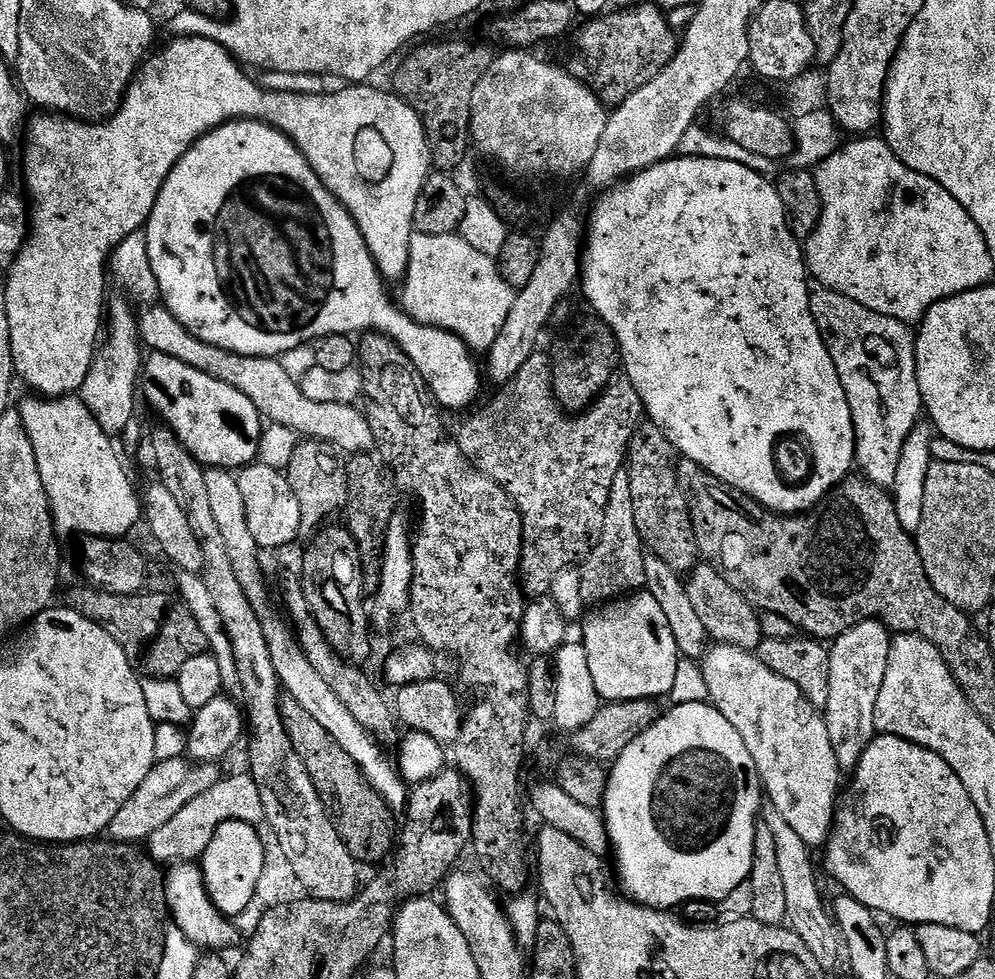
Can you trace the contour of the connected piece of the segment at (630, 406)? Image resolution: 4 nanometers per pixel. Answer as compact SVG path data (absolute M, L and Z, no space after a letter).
M538 350L526 360L525 365L522 366L515 379L509 381L485 408L479 408L477 407L471 413L473 416L460 428L460 436L458 435L460 449L464 457L475 468L482 470L482 474L494 478L494 482L498 482L498 486L502 486L506 490L506 494L510 494L510 498L516 503L516 509L520 511L522 522L528 526L524 530L524 553L520 559L522 587L529 597L547 597L551 593L552 583L558 578L558 574L562 574L577 562L583 561L603 534L603 524L606 522L607 503L610 502L611 487L614 485L615 475L625 467L628 447L632 445L632 436L645 419L644 403L641 395L638 394L627 378L616 378L596 397L591 408L585 408L579 414L569 414L560 407L560 401L557 400L556 392L553 390L551 357L545 351Z

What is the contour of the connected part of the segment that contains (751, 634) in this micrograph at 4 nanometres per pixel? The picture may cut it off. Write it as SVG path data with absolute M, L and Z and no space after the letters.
M707 562L697 563L696 567L692 569L687 577L686 587L690 594L690 603L694 605L694 611L698 613L698 618L706 626L708 635L713 641L729 644L747 652L759 649L761 640L765 639L762 634L762 626L759 625L760 612L753 608L751 602L746 597L738 594L738 590L734 590L730 586L730 582L726 582L726 578L722 578L722 574L714 565Z

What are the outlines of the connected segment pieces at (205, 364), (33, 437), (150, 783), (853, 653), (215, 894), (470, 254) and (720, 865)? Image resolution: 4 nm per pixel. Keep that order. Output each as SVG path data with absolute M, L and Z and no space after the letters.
M148 306L143 311L138 319L140 340L145 349L148 347L152 352L178 358L178 362L186 362L186 366L194 366L194 370L202 370L202 374L210 374L210 378L218 378L218 382L226 382L226 386L234 386L234 390L246 394L246 398L254 402L265 421L288 427L300 438L333 445L341 453L368 452L372 447L377 447L378 441L372 433L367 415L361 409L359 412L359 407L314 402L306 398L301 381L286 374L279 359L234 354L230 350L222 350L222 346L210 346L210 342L202 342L202 338L190 334L190 330L186 330L186 326L182 326L182 322L178 322L178 318L174 318L174 314L163 306Z
M73 394L70 396L58 396L55 398L32 398L36 400L24 400L18 404L18 409L22 416L22 422L25 423L26 433L29 434L30 440L34 446L34 455L38 462L38 471L41 474L42 484L45 486L45 492L49 498L49 506L52 508L52 518L55 524L57 533L77 532L80 538L89 536L111 536L113 538L124 538L129 535L128 531L135 526L136 523L141 523L142 520L142 500L139 496L136 497L136 488L132 485L132 480L128 477L128 472L124 469L124 464L120 461L120 456L116 453L113 437L107 436L102 430L102 426L98 426L96 415L84 405L79 395Z
M181 758L179 760L161 760L157 762L146 774L142 786L126 798L126 806L114 814L110 826L106 830L107 839L117 840L123 844L140 844L153 836L186 802L194 802L198 794L206 794L210 786L214 786L222 779L221 765L219 763L195 763L191 759Z
M867 620L831 641L830 694L828 707L823 709L824 720L830 730L830 742L838 758L841 773L855 773L864 751L878 733L874 722L874 708L878 706L878 690L886 678L893 633L879 620Z
M237 820L222 822L214 838L210 838L210 846L206 846L202 857L202 871L210 898L225 916L238 917L251 906L251 899L262 876L263 858L264 846L255 824Z
M416 232L410 242L408 275L404 278L402 287L402 307L417 324L428 324L432 328L444 328L447 332L453 332L476 354L487 353L492 343L502 334L517 294L517 289L511 288L502 278L499 263L493 257L474 250L474 246L470 246L470 242L463 240L459 234L431 236Z
M711 703L704 704L680 704L663 713L660 719L646 730L611 765L608 773L608 789L602 815L608 826L608 838L611 851L616 852L615 871L618 873L619 883L623 891L637 904L645 904L648 908L659 908L661 910L676 910L680 900L716 900L723 901L730 890L738 890L742 878L747 877L750 872L750 862L754 858L754 838L756 837L756 826L758 813L761 811L760 796L762 800L762 785L760 775L754 766L754 758L750 758L750 750L746 750L746 742L742 742L742 734L726 722L726 718Z

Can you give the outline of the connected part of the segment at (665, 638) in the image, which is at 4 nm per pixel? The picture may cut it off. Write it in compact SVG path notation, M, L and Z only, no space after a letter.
M648 591L626 595L591 614L583 621L582 643L601 701L656 700L675 686L682 663L678 642L674 642L665 611Z

